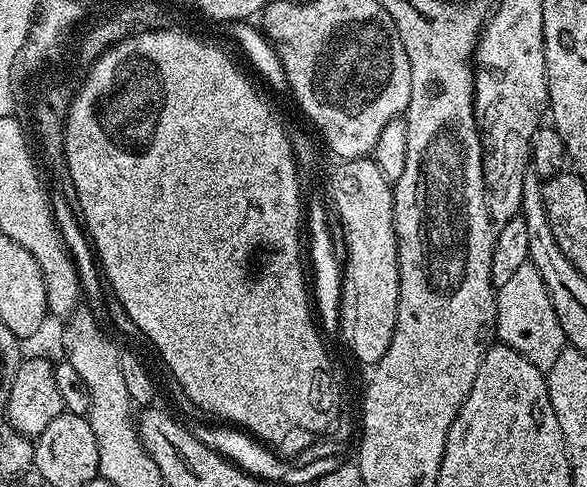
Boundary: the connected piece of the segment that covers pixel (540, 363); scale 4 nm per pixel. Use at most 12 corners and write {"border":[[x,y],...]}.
{"border":[[543,274],[496,289],[496,339],[548,370],[567,346]]}

